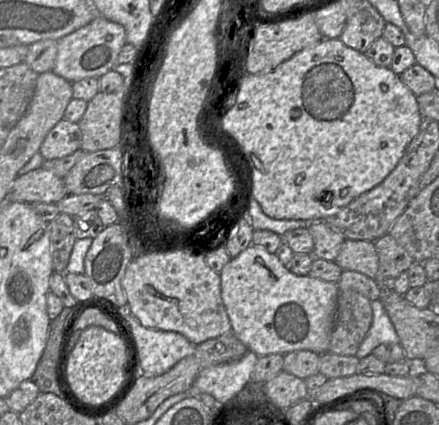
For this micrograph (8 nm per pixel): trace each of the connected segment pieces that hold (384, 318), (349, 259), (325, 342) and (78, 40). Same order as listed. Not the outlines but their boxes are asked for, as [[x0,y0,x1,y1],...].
[[356,300,399,359],[334,239,379,279],[220,243,339,356],[53,15,126,83]]

